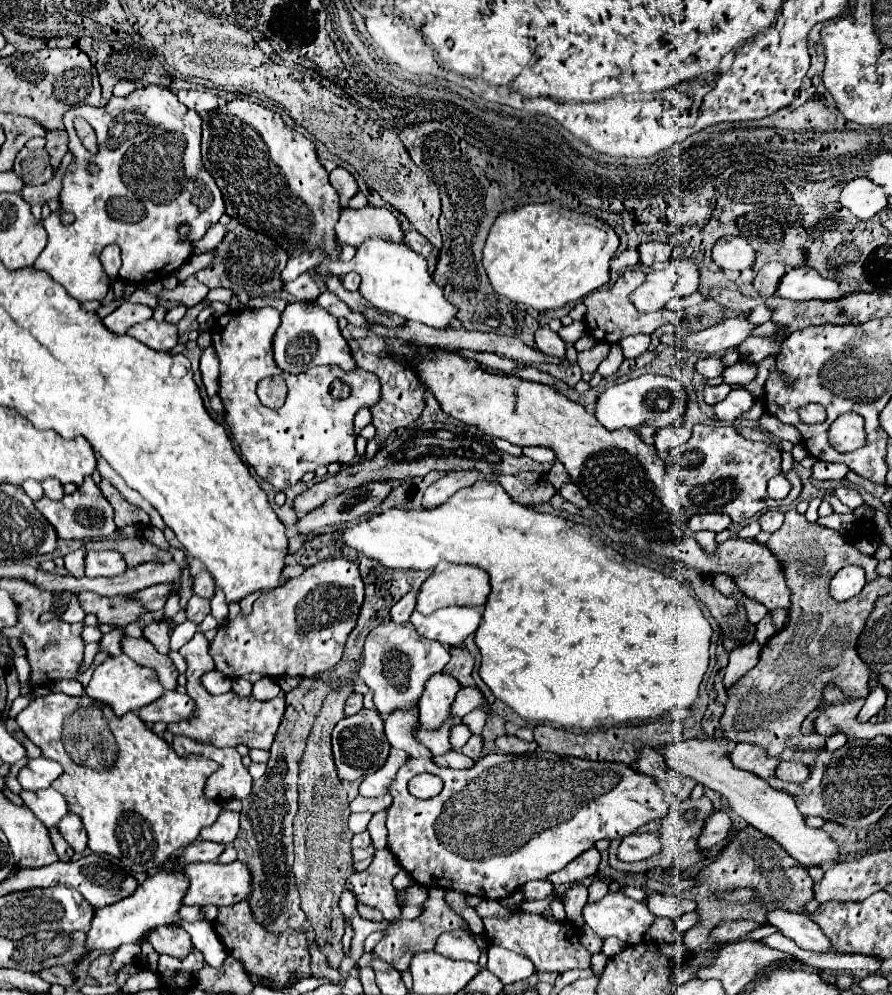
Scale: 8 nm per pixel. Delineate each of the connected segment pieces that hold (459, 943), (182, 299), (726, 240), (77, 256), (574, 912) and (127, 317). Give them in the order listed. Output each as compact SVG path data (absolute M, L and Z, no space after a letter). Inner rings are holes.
M452 930L452 932L444 932L438 940L436 940L436 948L438 954L452 958L452 960L468 960L468 962L478 962L480 958L480 950L474 942L474 938L464 932L464 930Z
M190 276L184 282L178 284L173 290L163 289L157 296L158 301L167 300L175 301L179 304L184 304L188 307L193 307L202 302L209 289L204 284L200 283L196 277Z
M738 236L720 238L714 244L712 258L722 270L738 270L738 272L752 268L756 262L754 248L744 238Z
M148 86L142 90L134 90L124 98L112 96L110 102L102 108L78 106L68 110L64 114L64 126L70 138L68 148L76 156L76 162L68 166L64 172L58 200L60 210L72 212L76 216L76 222L64 226L54 212L50 214L50 218L44 222L44 228L48 232L48 244L36 258L34 270L46 272L50 278L62 284L72 298L84 302L84 300L102 300L108 292L108 276L100 264L100 252L108 244L120 246L122 252L120 278L124 282L148 284L176 272L184 262L188 262L190 254L194 254L190 242L200 240L204 232L212 224L216 224L218 218L224 214L222 192L216 186L214 178L206 172L200 158L200 124L202 124L200 116L194 110L180 104L178 98L164 86ZM76 116L82 116L94 128L100 148L96 156L90 154L76 136L72 124ZM90 164L98 166L96 174L88 172ZM180 224L188 224L192 228L192 236L188 236L186 240L180 240L178 234Z
M584 886L570 888L570 890L564 894L564 898L562 898L564 908L566 908L566 918L568 918L570 922L574 922L576 926L580 926L580 928L584 926L580 908L586 904L586 900L588 900L588 888L584 888Z
M122 302L112 314L108 314L102 324L114 332L114 334L126 334L126 330L132 326L132 324L138 324L138 322L144 322L148 318L152 318L152 310L148 306L142 306L142 304L130 304L130 302Z

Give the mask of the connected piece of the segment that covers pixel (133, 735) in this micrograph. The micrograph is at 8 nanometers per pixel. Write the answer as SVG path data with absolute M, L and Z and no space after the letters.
M32 700L16 716L16 720L22 732L42 750L42 756L52 758L66 768L64 774L56 782L52 782L52 788L66 798L70 812L82 818L88 834L88 848L96 854L118 858L122 868L128 872L156 870L178 848L192 844L204 826L212 826L222 810L222 806L216 800L210 800L204 794L206 778L216 770L216 762L196 754L178 756L172 750L172 746L164 738L156 736L146 726L146 722L142 722L134 712L126 712L124 718L120 716L116 718L112 708L102 708L98 700L92 700L92 704L86 708L34 708Z

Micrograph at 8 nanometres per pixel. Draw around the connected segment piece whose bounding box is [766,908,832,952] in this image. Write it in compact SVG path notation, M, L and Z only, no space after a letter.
M772 908L766 914L766 918L768 918L768 924L776 926L784 936L794 940L804 950L812 950L812 952L830 952L832 950L828 938L806 914Z

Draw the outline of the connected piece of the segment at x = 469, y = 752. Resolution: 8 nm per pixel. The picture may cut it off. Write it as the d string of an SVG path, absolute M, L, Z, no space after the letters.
M472 736L472 738L468 740L468 744L466 744L460 752L466 754L468 758L472 758L472 760L478 760L482 748L484 748L484 738L482 738L482 736Z

